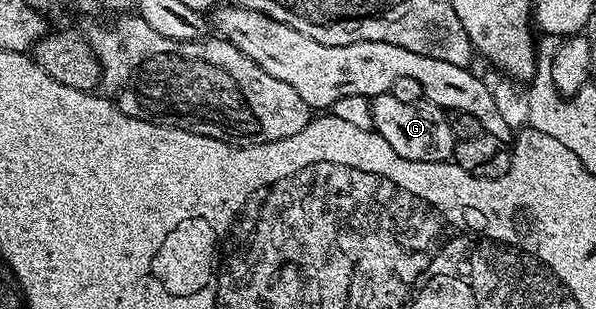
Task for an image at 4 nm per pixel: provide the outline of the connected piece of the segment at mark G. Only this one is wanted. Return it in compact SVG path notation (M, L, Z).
M390 92L379 94L372 98L371 118L374 121L374 132L382 135L393 147L393 151L403 159L411 159L413 162L441 162L454 156L457 142L451 120L446 110L427 100L404 103L394 98Z

